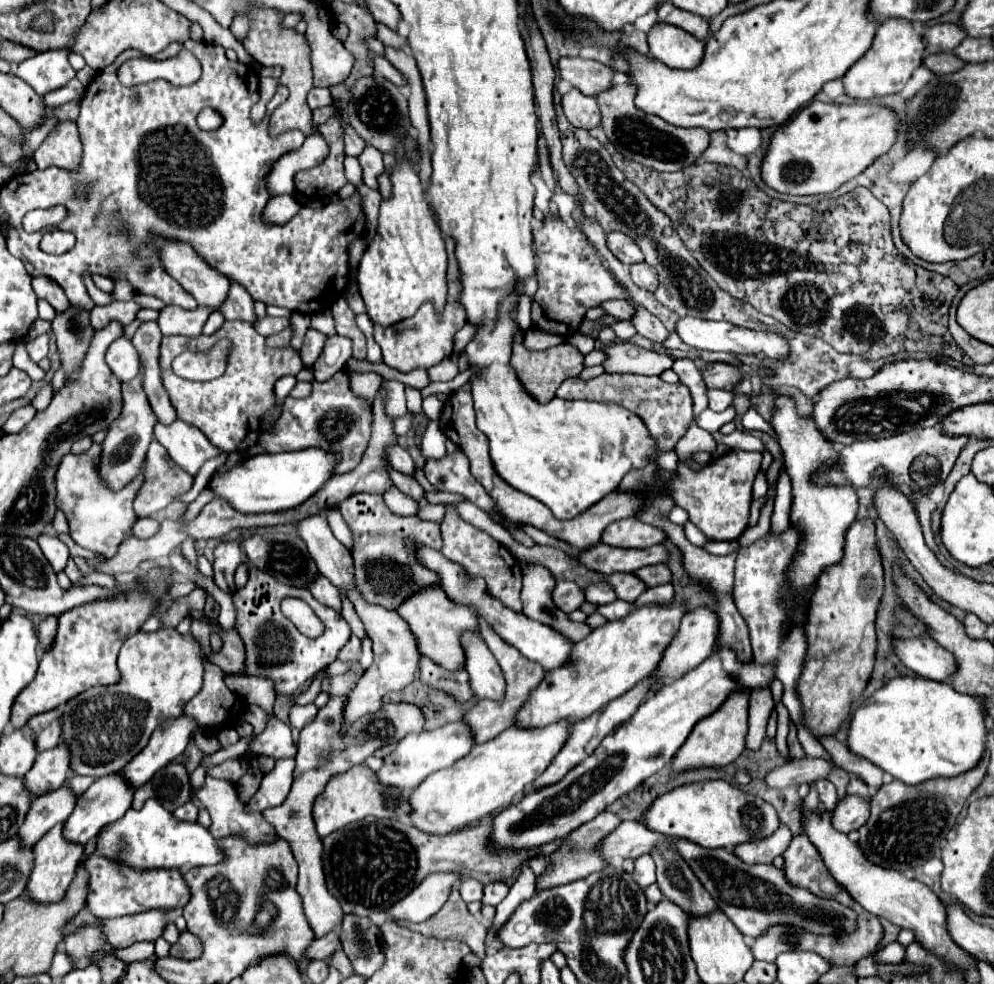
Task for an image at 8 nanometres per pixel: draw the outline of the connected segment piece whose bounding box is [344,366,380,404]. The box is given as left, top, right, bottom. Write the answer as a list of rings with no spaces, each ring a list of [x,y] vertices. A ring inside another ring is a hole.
[[[344,368],[350,379],[350,390],[354,392],[354,396],[360,396],[362,400],[370,400],[370,404],[374,402],[374,396],[380,388],[380,376],[376,372],[355,373]]]

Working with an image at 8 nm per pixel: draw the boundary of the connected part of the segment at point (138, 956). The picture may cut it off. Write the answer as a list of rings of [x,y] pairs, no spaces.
[[[136,942],[136,944],[128,946],[128,948],[118,950],[116,956],[122,958],[122,960],[128,964],[130,960],[132,960],[132,962],[134,962],[134,960],[144,960],[144,958],[148,958],[152,952],[154,952],[154,942]]]

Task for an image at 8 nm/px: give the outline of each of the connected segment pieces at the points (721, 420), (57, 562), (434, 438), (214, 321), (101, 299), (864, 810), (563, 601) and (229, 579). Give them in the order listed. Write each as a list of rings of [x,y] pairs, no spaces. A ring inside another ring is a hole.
[[[706,408],[702,414],[698,414],[696,424],[698,424],[702,430],[706,430],[706,432],[714,434],[714,432],[718,432],[718,430],[720,430],[720,426],[722,426],[722,424],[732,422],[732,420],[734,420],[734,416],[736,416],[734,408],[728,408],[728,410],[724,410],[724,412],[720,412],[720,414],[716,414],[716,412],[712,412],[710,408]]]
[[[40,534],[40,538],[36,538],[46,560],[54,566],[54,572],[62,572],[66,568],[68,562],[68,548],[62,540],[58,540],[56,536],[48,536],[48,534]]]
[[[429,421],[422,438],[422,456],[428,460],[442,460],[446,456],[446,436],[440,430],[439,421]]]
[[[214,312],[210,318],[208,318],[208,322],[204,324],[204,328],[202,328],[202,334],[206,334],[206,336],[210,336],[210,334],[214,334],[220,326],[222,326],[222,322],[224,322],[224,316],[220,314],[220,312]]]
[[[84,274],[84,286],[86,286],[86,290],[88,290],[88,294],[90,294],[90,298],[96,302],[96,304],[104,304],[104,302],[112,302],[112,296],[110,294],[106,294],[106,292],[102,292],[102,290],[98,290],[96,286],[94,286],[94,282],[92,282],[92,274]]]
[[[846,796],[842,800],[838,800],[836,810],[832,812],[832,824],[848,834],[852,830],[858,830],[860,826],[866,824],[870,816],[870,802],[862,796]]]
[[[556,582],[552,590],[552,600],[562,612],[568,614],[584,602],[584,594],[580,594],[580,590],[576,590],[576,584],[572,582]]]
[[[222,540],[214,548],[214,582],[220,590],[232,594],[234,592],[234,570],[240,562],[248,562],[244,552],[236,542]]]

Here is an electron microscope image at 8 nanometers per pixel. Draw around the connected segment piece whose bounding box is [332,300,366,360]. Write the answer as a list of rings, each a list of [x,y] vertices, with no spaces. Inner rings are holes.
[[[338,300],[332,306],[332,316],[336,320],[336,332],[340,336],[350,338],[352,344],[354,344],[352,358],[354,360],[364,360],[366,358],[366,338],[364,338],[364,334],[356,326],[356,314],[348,308],[348,304],[344,300]]]

